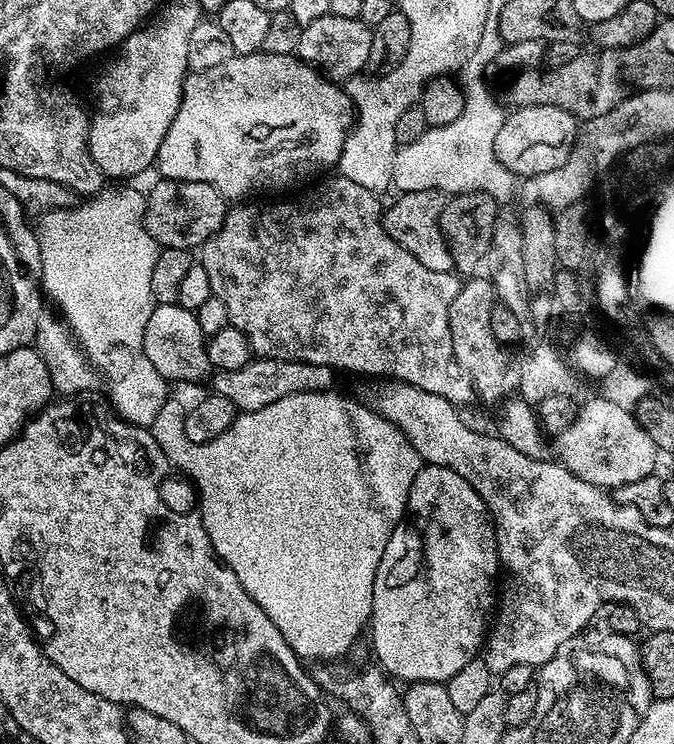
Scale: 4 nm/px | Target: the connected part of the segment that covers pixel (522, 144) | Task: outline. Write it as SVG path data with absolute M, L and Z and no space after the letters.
M526 106L509 111L502 122L502 130L498 130L498 138L494 138L494 154L506 170L510 170L517 178L527 178L546 174L550 170L558 170L558 166L565 164L570 158L572 148L576 144L578 135L578 121L571 112L562 110L558 106Z

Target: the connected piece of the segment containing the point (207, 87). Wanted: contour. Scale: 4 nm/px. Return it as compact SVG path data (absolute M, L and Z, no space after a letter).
M263 50L251 52L245 56L233 54L222 66L214 66L210 70L201 72L189 71L184 78L184 93L178 106L178 114L174 114L174 122L170 122L170 130L166 130L166 138L162 138L162 146L156 155L155 167L160 168L159 175L166 180L189 180L190 182L206 182L224 196L225 201L236 202L241 198L248 198L251 192L259 188L284 188L288 183L296 184L323 168L335 169L340 162L344 139L348 137L348 130L354 120L354 112L343 87L333 82L327 76L316 71L310 64L295 55L274 54Z

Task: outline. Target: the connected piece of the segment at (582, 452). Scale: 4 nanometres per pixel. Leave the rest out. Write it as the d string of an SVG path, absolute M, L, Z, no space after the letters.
M606 398L581 403L574 422L555 437L554 450L560 454L559 463L582 478L582 482L590 482L605 490L638 482L638 478L646 478L657 471L658 449L650 434L632 412L622 410Z

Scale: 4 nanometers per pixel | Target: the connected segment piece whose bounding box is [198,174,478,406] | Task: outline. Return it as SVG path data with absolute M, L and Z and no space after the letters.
M336 174L333 175L333 180L324 180L321 184L313 186L309 192L304 192L301 196L296 196L293 200L276 200L273 204L248 204L252 202L240 202L235 206L229 207L228 212L224 215L222 226L216 233L209 238L205 244L199 249L198 262L202 266L206 266L206 274L210 274L210 286L212 287L213 296L220 296L222 302L226 302L226 310L228 311L228 318L231 324L238 330L242 330L242 334L246 334L246 338L252 346L252 351L257 357L267 358L270 360L301 360L307 364L317 364L318 366L326 366L333 370L345 368L348 372L366 372L370 376L384 376L380 378L393 378L402 380L405 384L413 384L422 390L426 390L430 394L438 394L442 398L446 398L451 404L457 406L468 406L477 399L478 393L476 385L473 384L472 378L468 371L461 366L458 358L454 354L454 342L450 338L450 318L448 311L450 310L450 302L454 302L454 298L458 298L458 290L462 283L461 277L455 271L443 272L442 270L429 270L427 266L422 266L422 262L418 262L418 258L414 258L414 254L410 254L410 250L406 250L398 242L394 242L394 238L390 238L390 234L384 228L382 219L382 204L379 204L377 193L366 190L366 186L358 186L358 182L350 182L350 178Z

